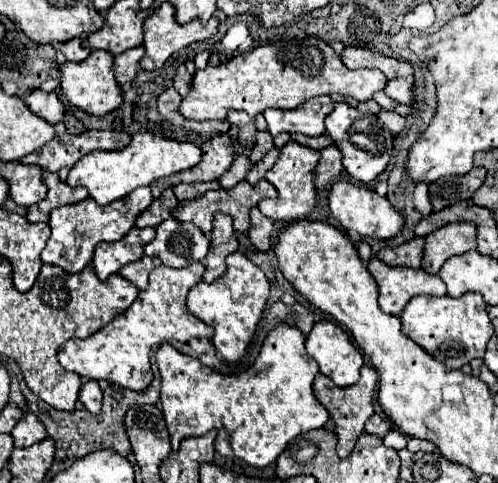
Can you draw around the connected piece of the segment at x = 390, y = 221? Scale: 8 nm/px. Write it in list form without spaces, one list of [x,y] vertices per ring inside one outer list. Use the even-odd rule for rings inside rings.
[[[350,181],[332,183],[330,193],[328,193],[328,207],[330,207],[332,215],[336,217],[336,221],[346,231],[352,231],[362,239],[374,237],[378,241],[386,241],[386,239],[398,235],[404,225],[402,215],[390,205],[390,201],[386,197],[380,197],[374,189],[370,189],[366,185],[356,185]]]

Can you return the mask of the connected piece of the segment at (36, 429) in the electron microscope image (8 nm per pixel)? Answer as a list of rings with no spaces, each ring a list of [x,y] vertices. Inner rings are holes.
[[[26,413],[20,423],[16,423],[16,427],[12,429],[12,439],[16,447],[30,447],[36,441],[42,441],[46,437],[46,429],[44,425],[36,419],[34,413]]]

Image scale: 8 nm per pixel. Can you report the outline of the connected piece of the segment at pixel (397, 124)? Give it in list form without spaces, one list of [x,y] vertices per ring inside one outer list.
[[[380,109],[378,119],[380,119],[392,133],[400,133],[400,131],[406,127],[406,119],[404,119],[402,115],[398,115],[398,113],[392,113],[392,111]]]

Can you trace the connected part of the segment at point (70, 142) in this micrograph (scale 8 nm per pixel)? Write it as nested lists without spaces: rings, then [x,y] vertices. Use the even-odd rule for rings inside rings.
[[[56,123],[54,129],[56,135],[48,145],[22,157],[20,161],[30,165],[34,163],[42,167],[42,171],[60,175],[60,179],[66,179],[66,173],[72,169],[72,165],[86,153],[96,149],[124,149],[130,143],[130,135],[120,131],[82,131],[80,135],[68,135],[64,123]]]

